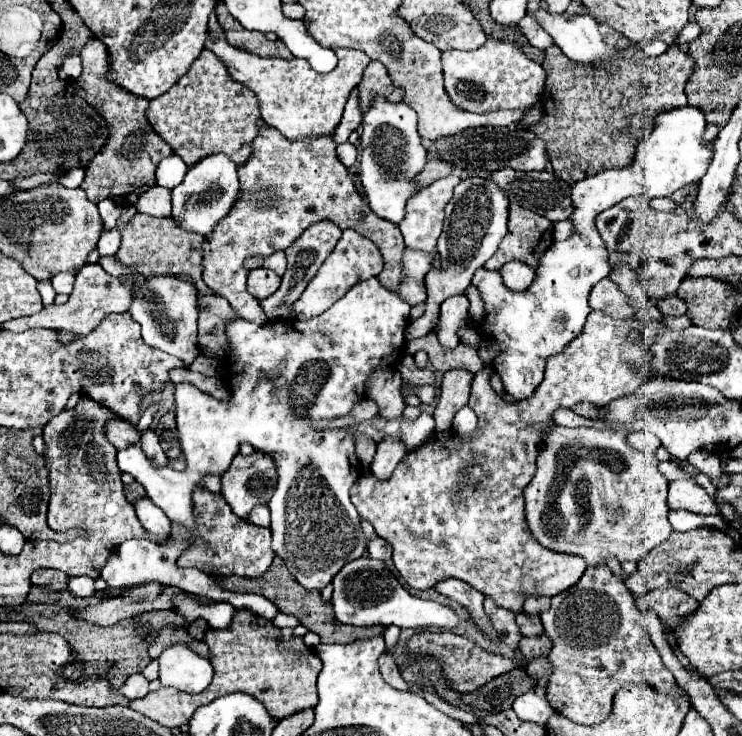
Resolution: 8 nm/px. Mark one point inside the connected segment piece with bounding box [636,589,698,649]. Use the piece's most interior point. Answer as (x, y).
(671, 606)

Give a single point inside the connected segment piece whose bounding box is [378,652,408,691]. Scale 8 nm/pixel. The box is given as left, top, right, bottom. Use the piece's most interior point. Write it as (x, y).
(388, 668)

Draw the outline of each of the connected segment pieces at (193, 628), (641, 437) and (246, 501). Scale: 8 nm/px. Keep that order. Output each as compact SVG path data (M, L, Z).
M198 619L194 621L190 627L188 627L188 635L196 641L202 641L204 639L204 633L206 633L206 621L204 619Z
M636 431L636 433L628 435L628 443L642 453L656 453L656 449L660 447L660 441L656 439L656 435L652 435L648 431Z
M250 453L250 455L236 455L232 459L232 465L228 467L228 471L222 475L222 495L228 501L228 505L232 507L232 511L242 517L248 519L252 507L266 505L272 497L272 493L276 491L278 485L278 473L276 473L276 463L270 455L266 453Z

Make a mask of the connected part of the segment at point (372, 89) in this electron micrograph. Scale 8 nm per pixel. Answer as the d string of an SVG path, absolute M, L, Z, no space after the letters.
M370 61L370 65L364 71L364 79L358 85L360 89L360 103L362 103L362 111L368 109L370 105L370 97L372 93L380 93L384 97L388 97L390 101L402 101L402 89L394 87L386 67L378 61Z

